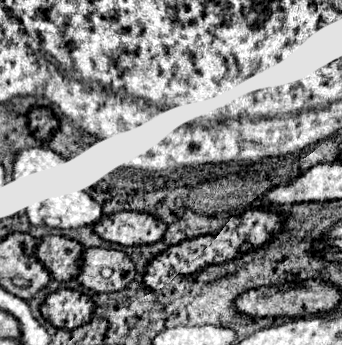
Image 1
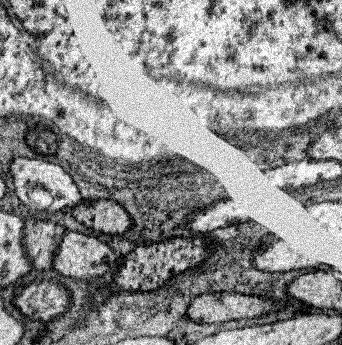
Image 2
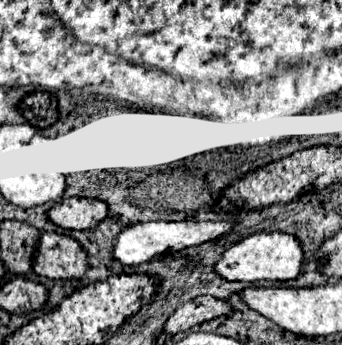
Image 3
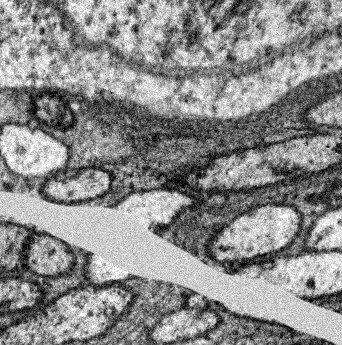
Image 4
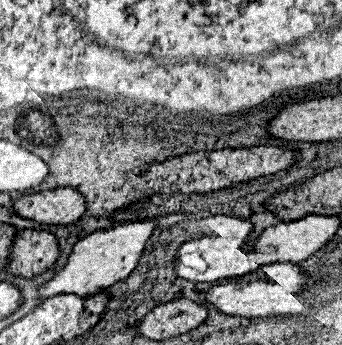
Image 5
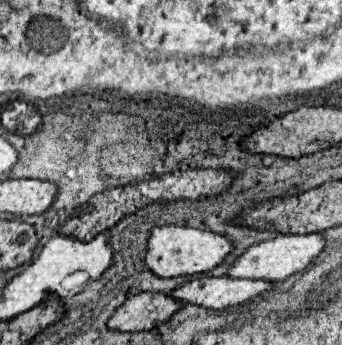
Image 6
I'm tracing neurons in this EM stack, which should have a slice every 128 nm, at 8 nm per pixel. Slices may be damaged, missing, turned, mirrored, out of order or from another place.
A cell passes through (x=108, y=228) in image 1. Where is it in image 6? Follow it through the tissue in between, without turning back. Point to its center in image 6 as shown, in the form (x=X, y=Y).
(x=13, y=197)

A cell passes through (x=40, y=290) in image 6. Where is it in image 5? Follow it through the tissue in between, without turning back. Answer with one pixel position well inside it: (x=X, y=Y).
(x=106, y=258)

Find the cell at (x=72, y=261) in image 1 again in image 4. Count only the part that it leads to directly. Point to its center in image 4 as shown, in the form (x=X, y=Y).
(x=6, y=242)

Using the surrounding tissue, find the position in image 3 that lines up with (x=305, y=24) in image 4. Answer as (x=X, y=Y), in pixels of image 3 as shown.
(x=310, y=28)

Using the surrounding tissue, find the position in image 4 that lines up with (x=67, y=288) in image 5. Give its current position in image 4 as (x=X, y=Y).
(x=66, y=290)

